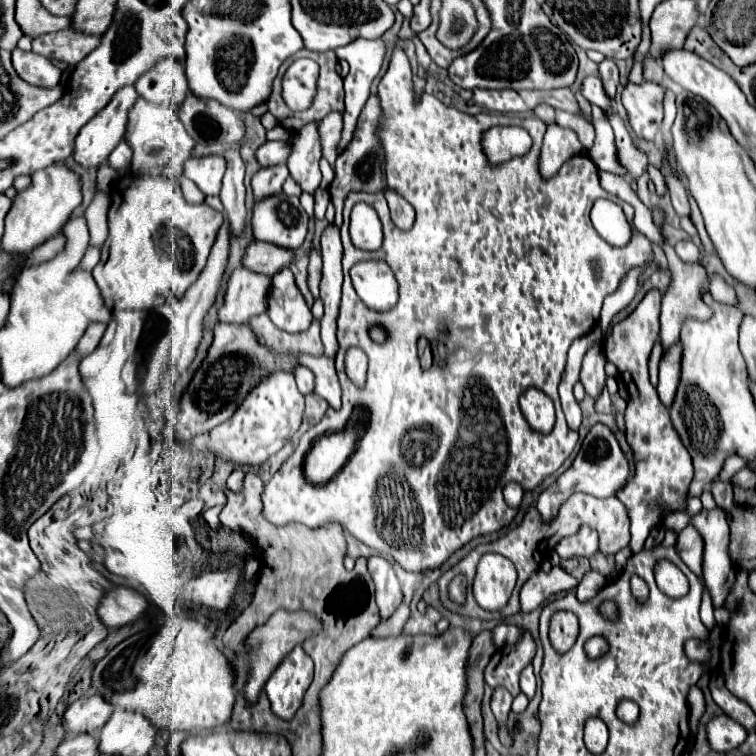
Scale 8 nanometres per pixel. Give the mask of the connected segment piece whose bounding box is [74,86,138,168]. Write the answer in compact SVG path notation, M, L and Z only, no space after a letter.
M122 86L112 96L112 100L88 124L84 124L84 128L80 128L80 132L76 136L76 142L74 142L76 162L80 162L86 168L92 168L92 166L100 166L102 162L108 160L110 152L116 148L116 144L124 136L124 128L126 128L126 122L128 122L126 114L128 114L128 108L132 106L132 100L136 100L136 96L138 96L138 92L134 90L134 86Z

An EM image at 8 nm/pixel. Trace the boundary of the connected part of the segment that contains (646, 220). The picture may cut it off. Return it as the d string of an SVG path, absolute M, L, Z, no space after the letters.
M638 202L638 204L634 206L634 210L636 210L636 216L634 216L634 226L636 226L636 230L642 232L642 234L644 234L648 240L652 240L652 242L662 242L660 230L658 230L656 224L652 222L650 210L648 210L642 202Z

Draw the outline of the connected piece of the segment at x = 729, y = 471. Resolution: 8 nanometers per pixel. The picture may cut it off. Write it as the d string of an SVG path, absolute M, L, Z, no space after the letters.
M732 455L726 459L717 478L721 481L730 481L731 477L734 476L738 470L746 467L747 464L745 460L742 460L738 455Z

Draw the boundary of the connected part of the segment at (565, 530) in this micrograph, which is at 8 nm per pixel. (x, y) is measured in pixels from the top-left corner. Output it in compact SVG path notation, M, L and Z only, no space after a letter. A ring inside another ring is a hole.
M572 494L558 510L558 516L552 518L550 522L544 522L536 504L532 504L520 526L516 526L514 530L508 530L508 534L504 534L502 538L498 538L496 542L488 542L488 544L478 544L466 558L462 558L456 566L452 566L448 572L444 572L440 578L438 578L438 596L440 596L440 602L446 610L454 612L454 614L460 614L460 616L468 616L468 618L474 618L474 614L470 614L470 592L472 592L472 578L474 578L474 572L476 572L476 564L480 560L480 556L484 552L498 552L502 556L506 556L514 566L516 566L517 574L520 576L530 576L538 570L540 566L540 558L546 556L546 552L554 550L556 544L562 540L562 538L568 538L568 536L574 536L578 532L578 526L580 524L588 524L592 530L598 532L598 550L606 556L610 554L616 554L620 552L622 548L628 546L630 542L630 518L628 518L628 510L626 506L618 500L618 498L594 498L594 496L588 496L588 494ZM456 572L462 572L466 574L468 578L468 600L466 600L466 606L456 606L452 604L448 598L446 598L446 586L448 582L454 578Z

